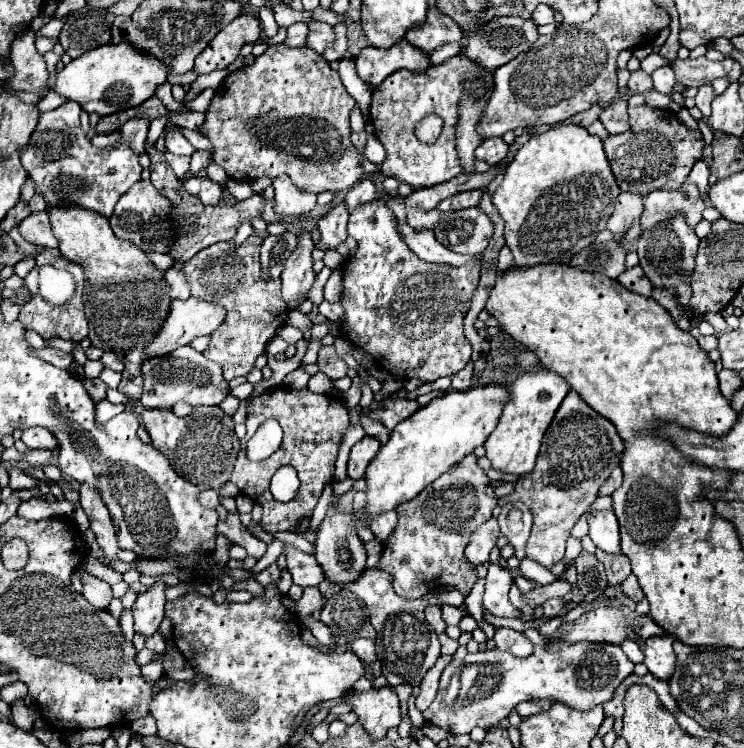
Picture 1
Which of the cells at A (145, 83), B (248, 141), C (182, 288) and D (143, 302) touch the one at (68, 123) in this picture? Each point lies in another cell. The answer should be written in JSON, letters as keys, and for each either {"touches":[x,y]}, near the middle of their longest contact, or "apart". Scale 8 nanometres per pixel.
{"A":{"touches":[75,102]},"B":"apart","C":"apart","D":{"touches":[81,208]}}

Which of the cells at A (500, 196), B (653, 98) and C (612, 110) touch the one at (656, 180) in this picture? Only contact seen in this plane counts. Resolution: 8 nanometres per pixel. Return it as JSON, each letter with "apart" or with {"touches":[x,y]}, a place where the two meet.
{"A":{"touches":[610,167]},"B":{"touches":[656,107]},"C":{"touches":[628,123]}}

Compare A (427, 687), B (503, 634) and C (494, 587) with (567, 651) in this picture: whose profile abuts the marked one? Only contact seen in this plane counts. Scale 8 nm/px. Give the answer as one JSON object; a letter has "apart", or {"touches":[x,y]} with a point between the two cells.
{"A":{"touches":[438,685]},"B":{"touches":[515,654]},"C":"apart"}

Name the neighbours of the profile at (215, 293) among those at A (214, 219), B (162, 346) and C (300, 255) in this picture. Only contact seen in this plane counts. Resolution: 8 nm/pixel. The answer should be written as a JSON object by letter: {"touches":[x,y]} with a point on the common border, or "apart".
{"A":{"touches":[205,247]},"B":{"touches":[215,302]},"C":{"touches":[281,296]}}

